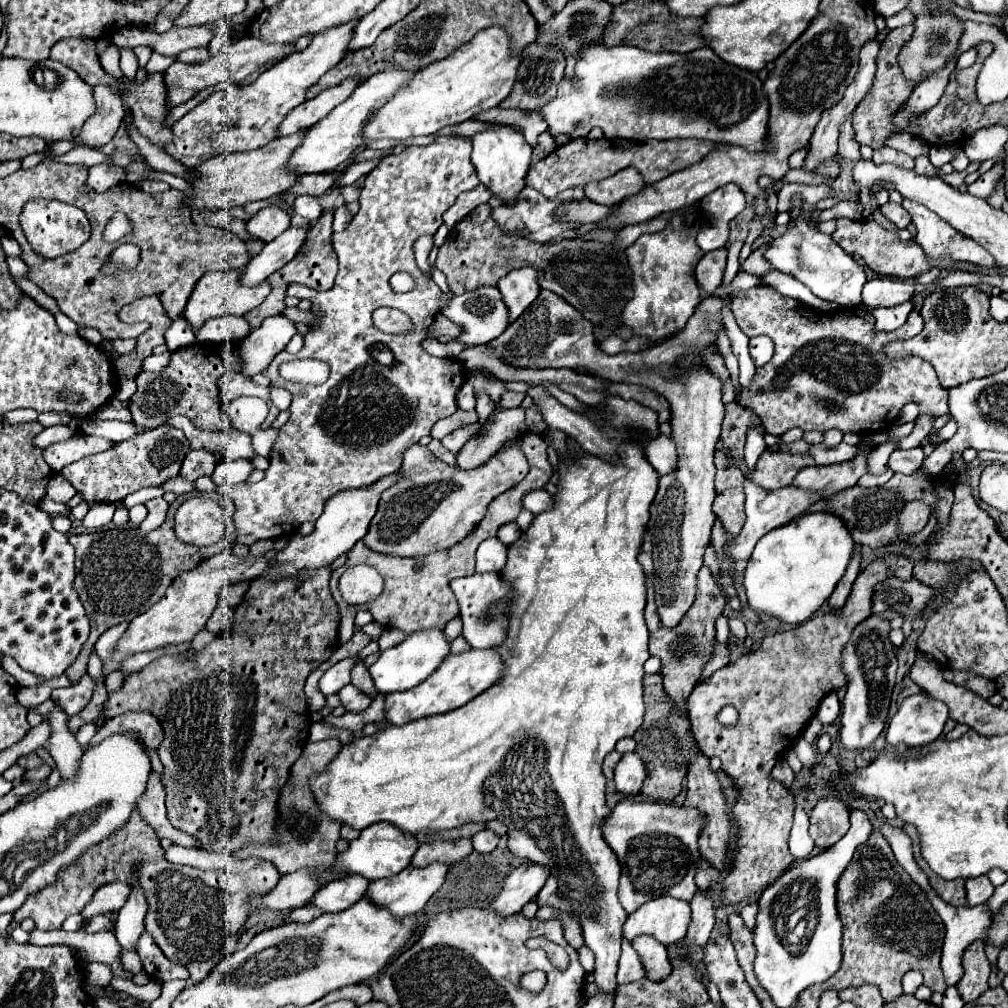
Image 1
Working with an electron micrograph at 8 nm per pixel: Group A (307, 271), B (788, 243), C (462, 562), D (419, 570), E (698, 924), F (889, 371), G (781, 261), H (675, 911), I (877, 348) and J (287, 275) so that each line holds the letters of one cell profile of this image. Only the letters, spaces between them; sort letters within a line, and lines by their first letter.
A J
B G
C D
E
F I
H

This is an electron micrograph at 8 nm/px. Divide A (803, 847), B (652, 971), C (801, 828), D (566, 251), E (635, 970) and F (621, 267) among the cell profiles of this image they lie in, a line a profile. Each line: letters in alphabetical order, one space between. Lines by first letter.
A C
B
D F
E

